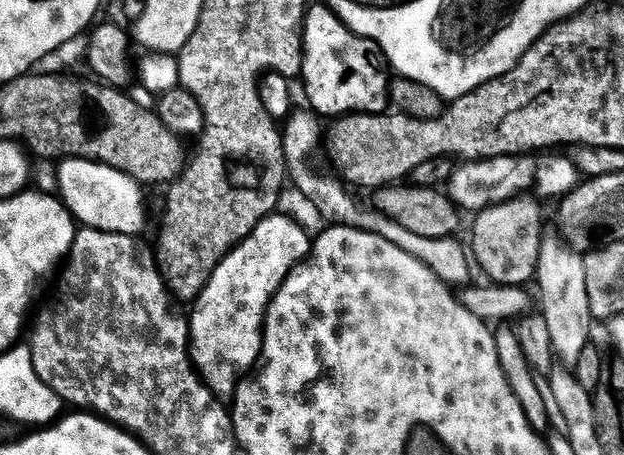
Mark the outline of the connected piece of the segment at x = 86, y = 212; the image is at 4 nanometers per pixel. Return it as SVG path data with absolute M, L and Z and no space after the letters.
M65 159L60 162L57 169L57 189L59 200L69 214L73 216L74 222L83 222L84 228L98 229L108 233L118 233L136 238L137 233L145 229L145 197L142 186L133 181L127 175L115 171L111 167L101 165L97 161L79 161L76 159Z

